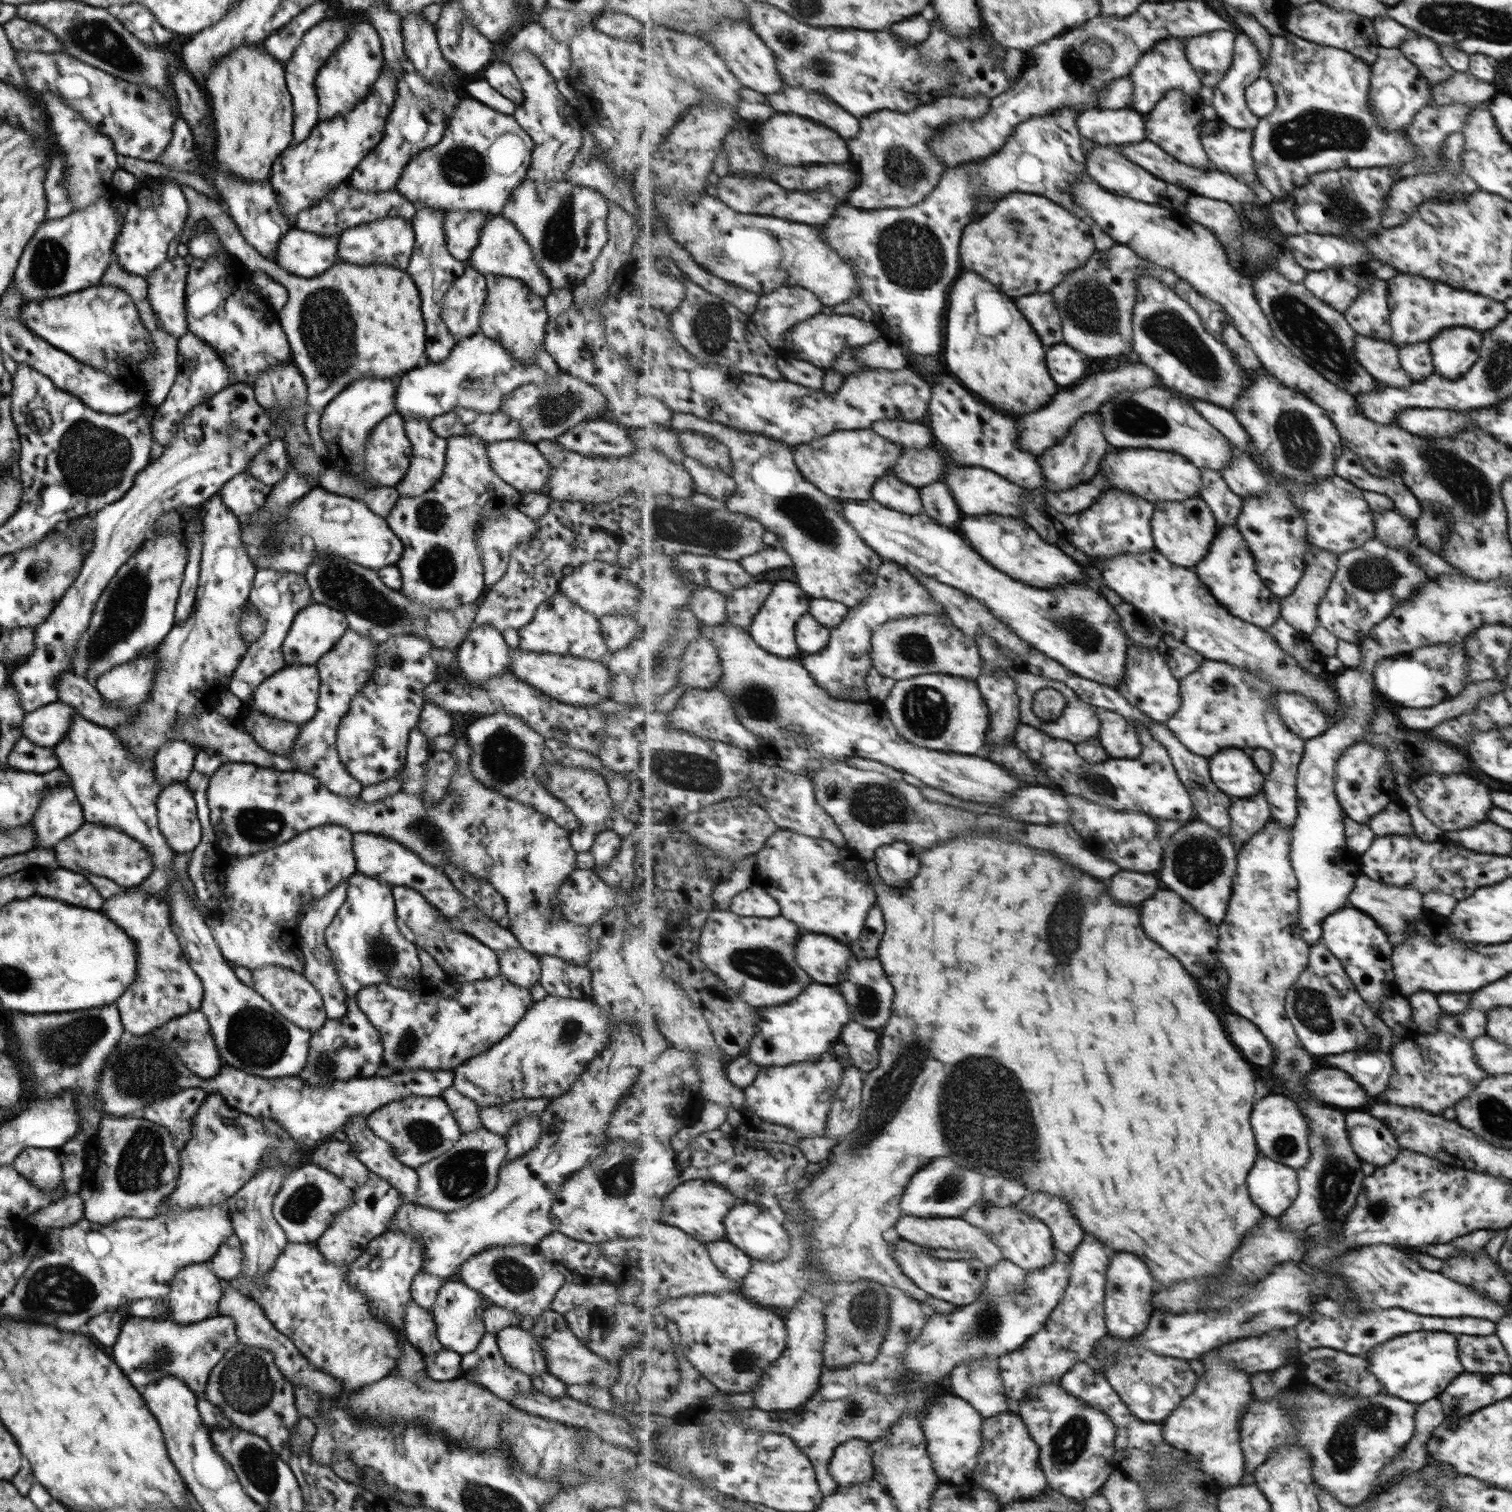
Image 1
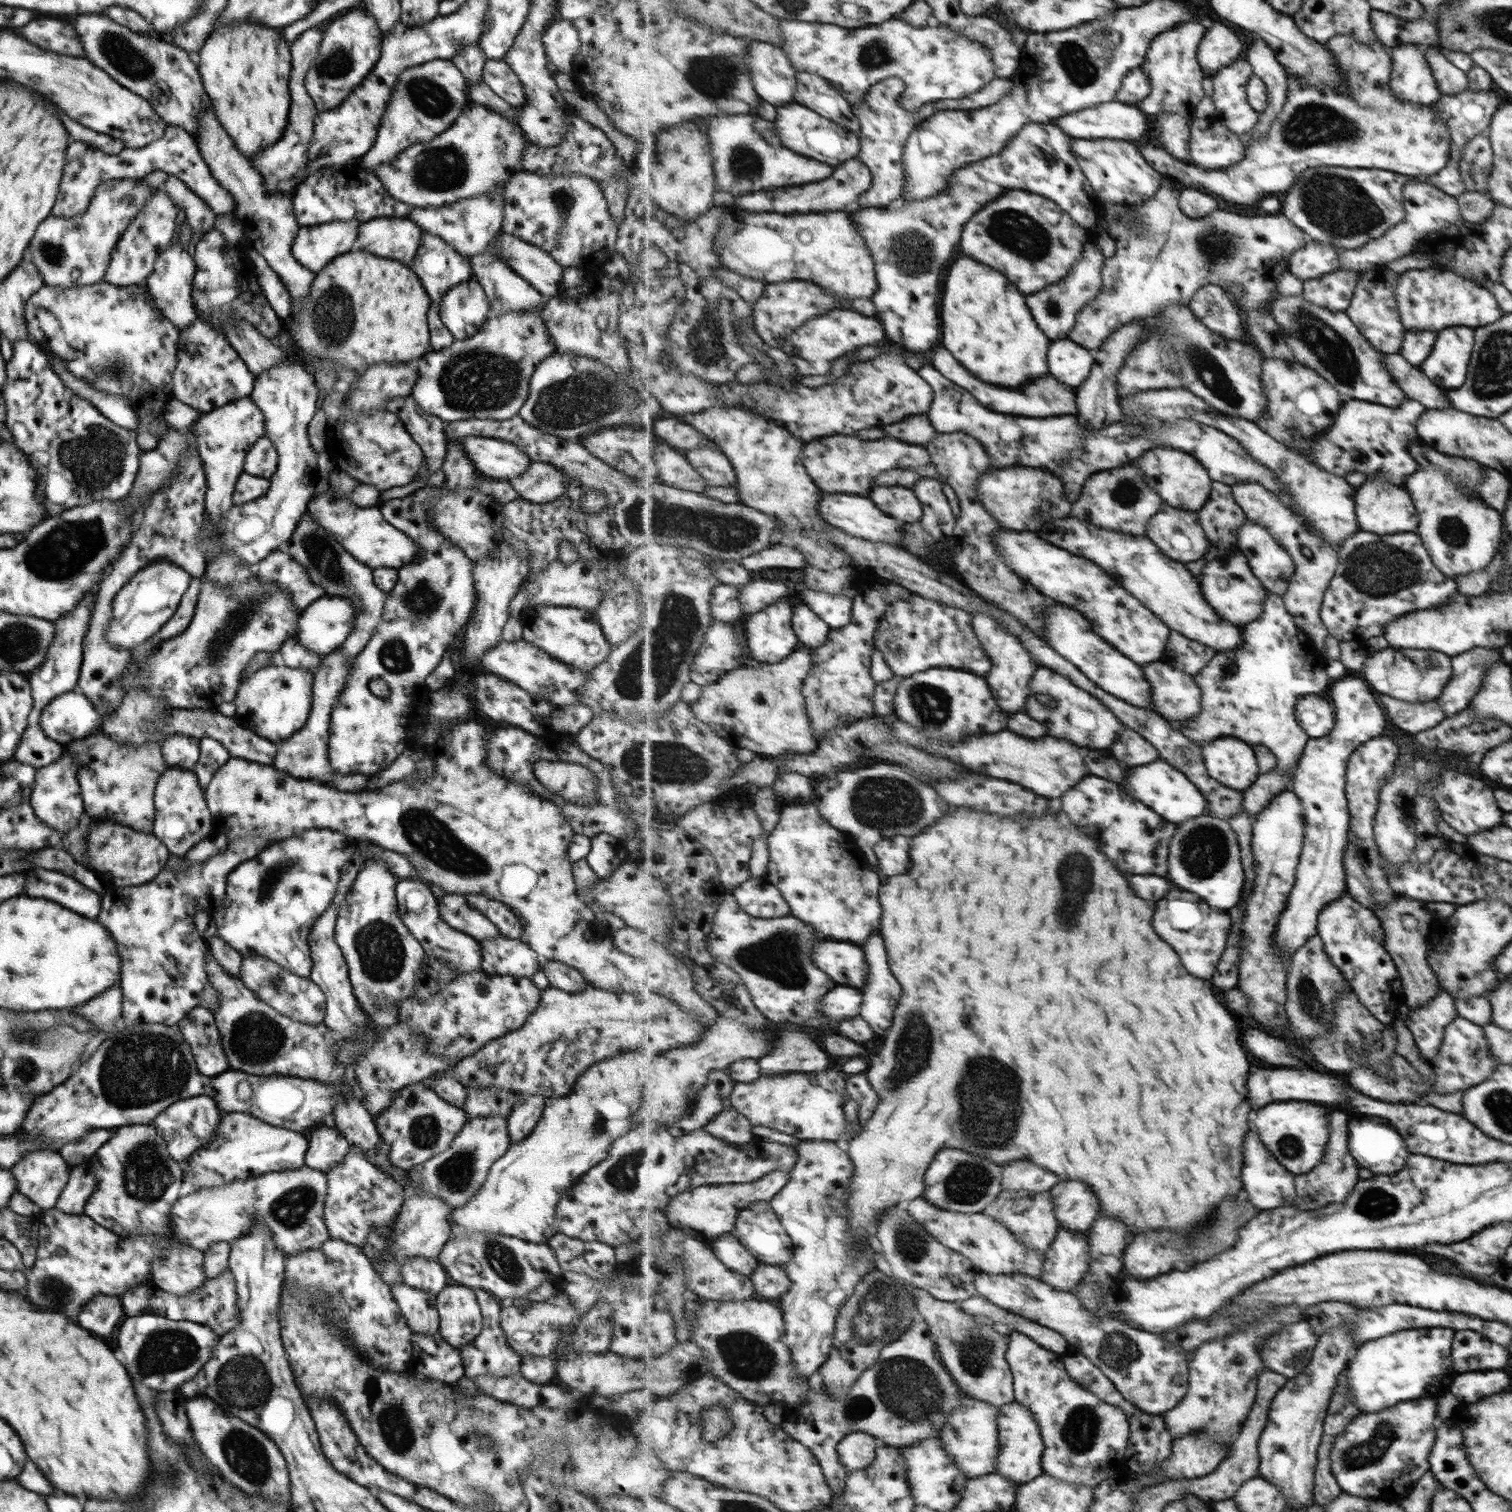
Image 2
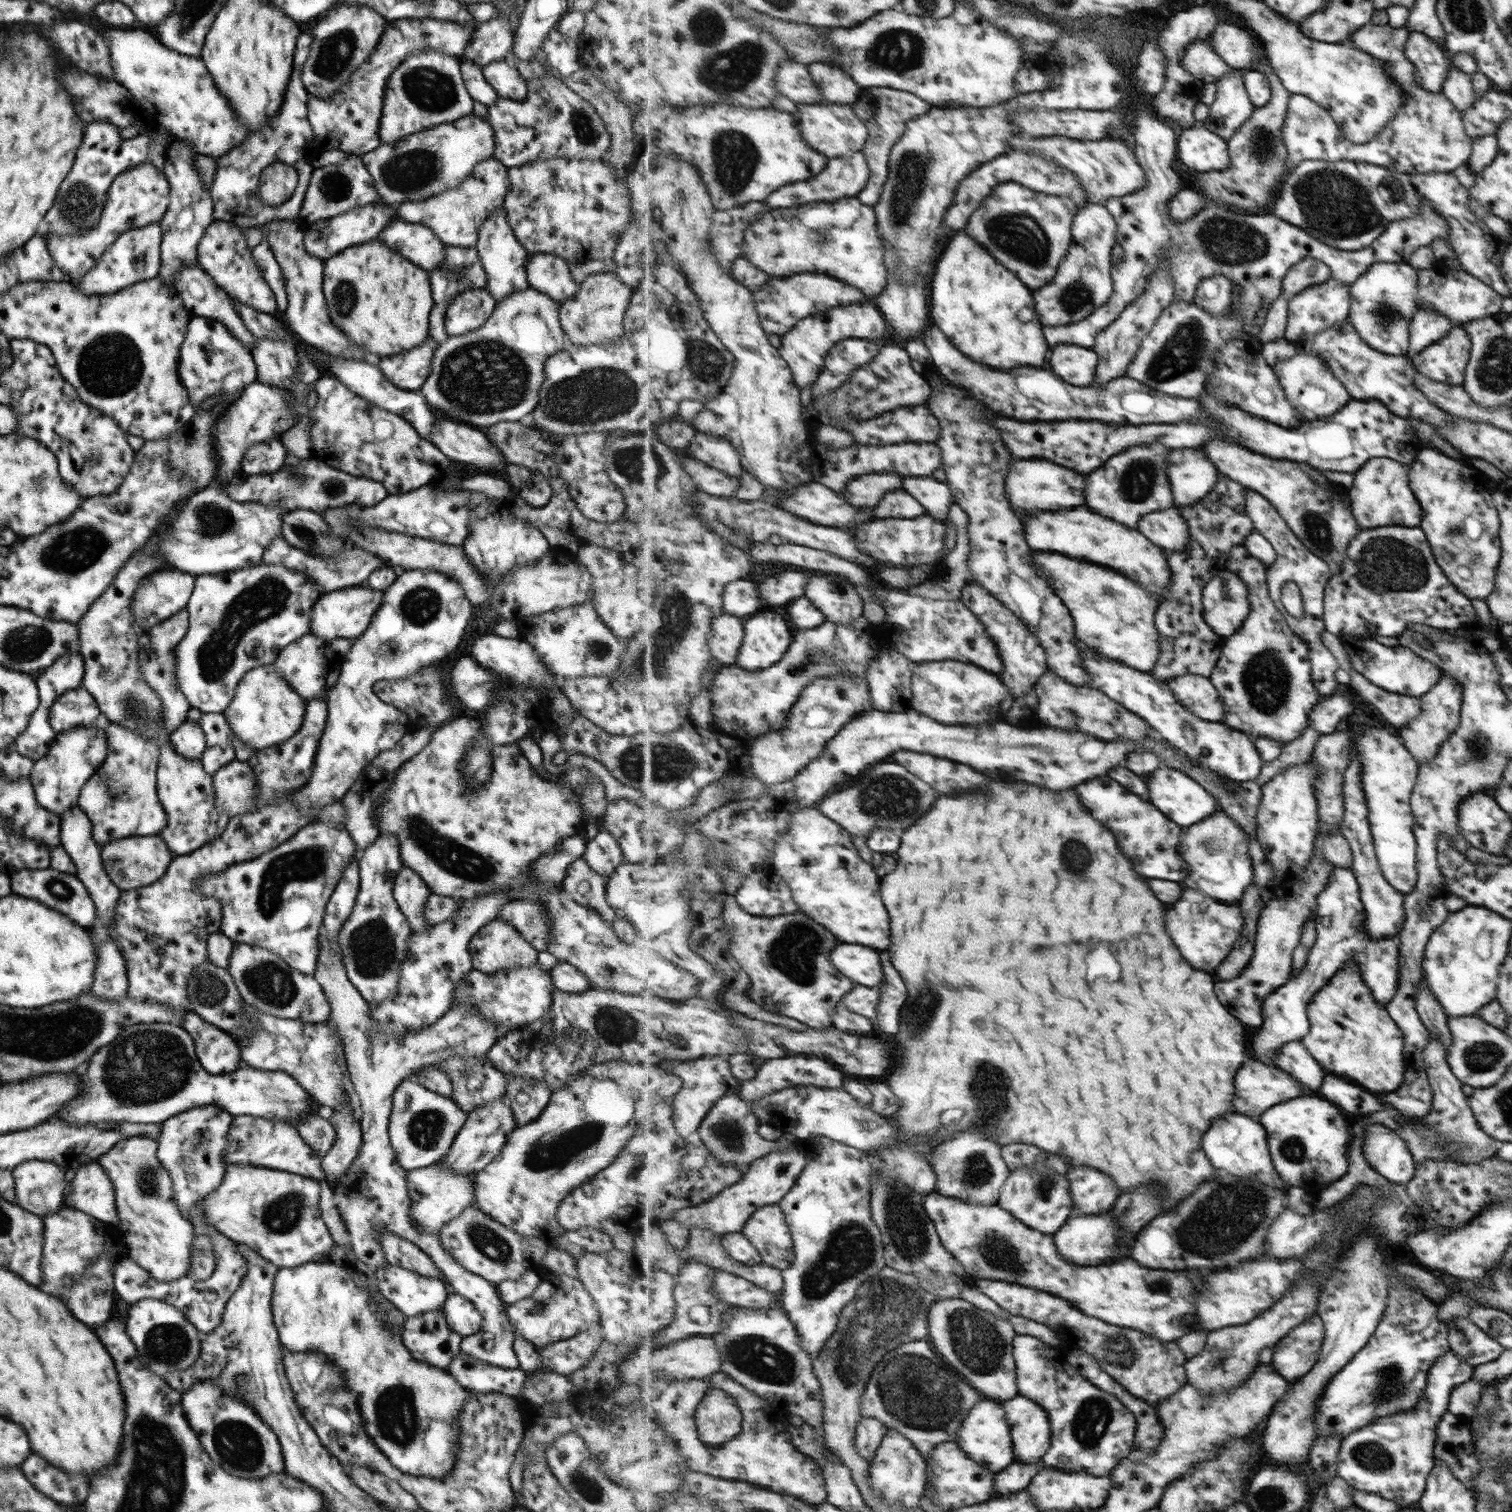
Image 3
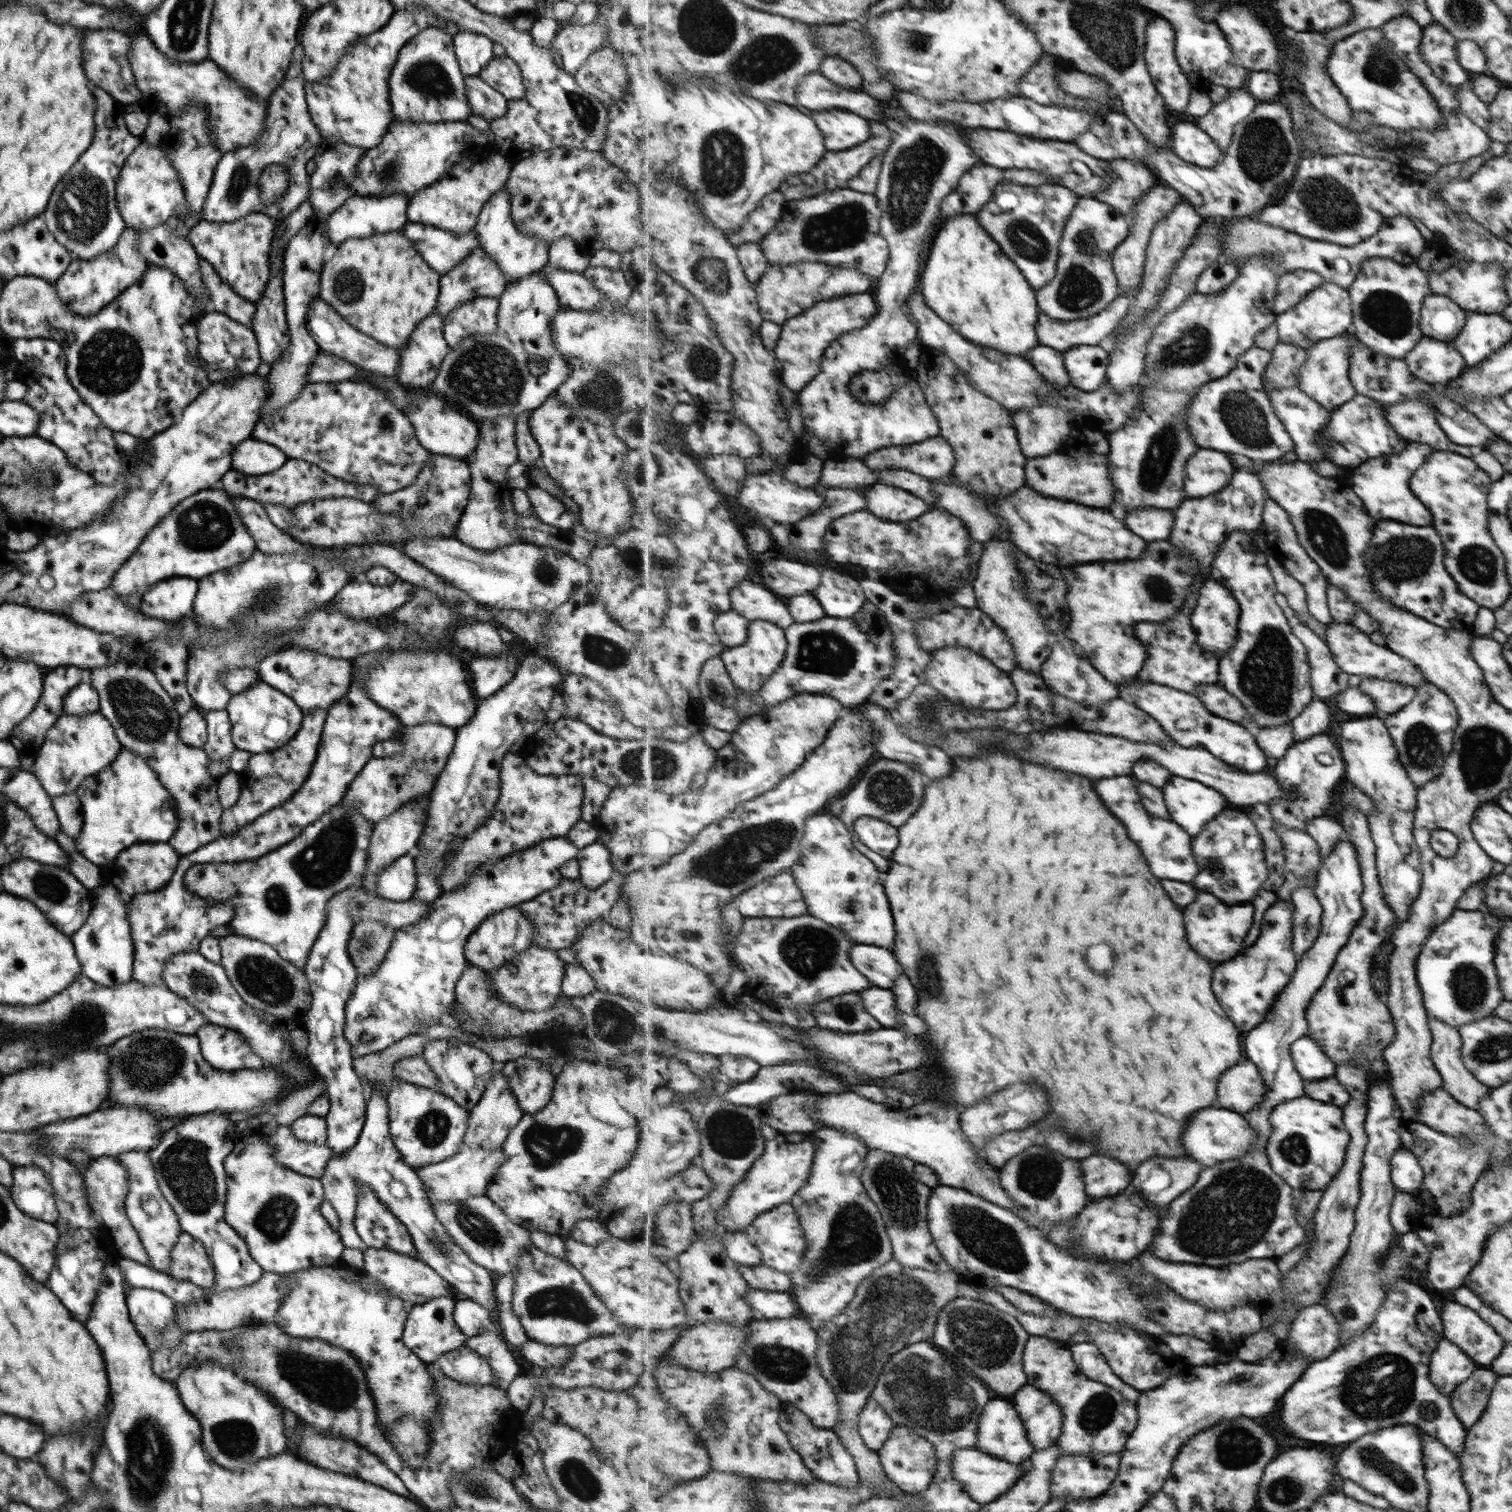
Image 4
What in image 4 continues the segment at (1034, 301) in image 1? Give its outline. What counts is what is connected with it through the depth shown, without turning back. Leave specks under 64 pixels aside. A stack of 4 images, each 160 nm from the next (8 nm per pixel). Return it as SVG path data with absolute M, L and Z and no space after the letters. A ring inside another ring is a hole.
M1081 197L1074 214L1066 224L1066 230L1060 244L1060 257L1058 262L1058 275L1050 283L1037 290L1038 305L1041 314L1046 314L1055 320L1074 321L1099 315L1121 294L1118 277L1115 273L1114 252L1130 235L1131 221L1115 206L1106 204L1091 197Z

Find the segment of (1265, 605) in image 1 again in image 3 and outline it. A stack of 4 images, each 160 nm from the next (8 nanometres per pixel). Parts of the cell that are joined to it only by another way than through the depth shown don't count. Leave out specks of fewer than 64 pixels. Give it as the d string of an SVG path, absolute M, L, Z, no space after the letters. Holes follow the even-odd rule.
M1227 568L1210 580L1202 601L1207 624L1225 640L1243 627L1251 613L1250 588Z

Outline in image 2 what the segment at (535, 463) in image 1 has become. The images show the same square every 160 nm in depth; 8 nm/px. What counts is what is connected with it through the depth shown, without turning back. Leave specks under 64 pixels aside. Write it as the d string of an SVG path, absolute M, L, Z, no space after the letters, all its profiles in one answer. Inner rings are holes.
M464 436L457 440L474 467L485 478L507 481L519 476L530 465L521 449L504 440L481 436Z

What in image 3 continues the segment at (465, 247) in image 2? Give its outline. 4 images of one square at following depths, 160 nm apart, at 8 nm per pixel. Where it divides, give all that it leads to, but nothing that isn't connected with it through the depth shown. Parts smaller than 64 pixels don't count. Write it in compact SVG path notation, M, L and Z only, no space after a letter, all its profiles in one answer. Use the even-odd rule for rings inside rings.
M489 158L475 164L471 174L457 187L441 192L425 201L399 204L395 209L398 218L413 224L428 226L434 235L450 247L474 247L480 226L491 210L503 205L507 191L506 170L499 161Z

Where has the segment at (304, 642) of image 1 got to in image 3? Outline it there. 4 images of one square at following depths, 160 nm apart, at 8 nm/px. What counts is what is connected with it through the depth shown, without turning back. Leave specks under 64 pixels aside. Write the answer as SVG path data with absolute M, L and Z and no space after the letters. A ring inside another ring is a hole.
M343 587L326 592L318 597L311 608L309 635L329 644L335 638L357 639L371 622L375 610L379 608L383 591L372 588Z

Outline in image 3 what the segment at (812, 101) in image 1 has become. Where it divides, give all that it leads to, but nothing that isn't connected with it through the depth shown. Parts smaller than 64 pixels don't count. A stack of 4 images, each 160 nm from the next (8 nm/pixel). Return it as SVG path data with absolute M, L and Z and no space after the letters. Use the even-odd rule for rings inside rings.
M817 62L808 65L810 69L811 76L817 83L818 88L821 89L823 100L821 104L849 104L851 105L858 100L859 94L863 88L854 81L854 78L850 74L847 74L839 66L835 65L832 62Z

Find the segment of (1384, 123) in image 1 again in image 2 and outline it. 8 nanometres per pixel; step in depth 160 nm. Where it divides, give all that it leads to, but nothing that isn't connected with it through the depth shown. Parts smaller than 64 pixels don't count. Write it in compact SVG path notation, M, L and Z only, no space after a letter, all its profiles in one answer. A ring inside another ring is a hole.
M1425 45L1390 47L1390 56L1392 70L1389 85L1399 99L1411 104L1430 105L1441 98L1441 91L1426 58Z

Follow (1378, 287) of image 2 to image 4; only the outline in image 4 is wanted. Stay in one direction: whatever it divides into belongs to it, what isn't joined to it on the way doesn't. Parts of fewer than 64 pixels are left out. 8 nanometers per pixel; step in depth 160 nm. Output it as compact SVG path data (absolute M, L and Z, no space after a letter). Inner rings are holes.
M1368 258L1368 260L1361 262L1355 280L1346 288L1346 291L1349 293L1353 305L1353 324L1351 324L1350 332L1373 352L1391 358L1403 359L1413 350L1415 343L1423 337L1421 327L1419 327L1420 312L1422 303L1430 294L1430 289L1429 278L1417 265L1401 266L1401 264L1391 262L1386 258Z

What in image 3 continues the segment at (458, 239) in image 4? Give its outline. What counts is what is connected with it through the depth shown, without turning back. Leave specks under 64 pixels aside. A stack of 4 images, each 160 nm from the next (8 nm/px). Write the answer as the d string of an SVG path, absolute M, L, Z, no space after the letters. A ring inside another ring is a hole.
M401 218L389 221L375 240L394 249L411 264L427 272L441 264L442 248L446 247L428 226L413 224Z

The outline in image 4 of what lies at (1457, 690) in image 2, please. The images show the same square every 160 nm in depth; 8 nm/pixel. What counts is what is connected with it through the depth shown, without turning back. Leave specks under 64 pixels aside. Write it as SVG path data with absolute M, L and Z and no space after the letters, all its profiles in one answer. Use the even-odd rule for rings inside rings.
M1425 682L1414 689L1413 698L1393 714L1381 716L1398 750L1400 765L1407 776L1421 788L1423 783L1438 778L1443 760L1452 748L1451 734L1457 726L1457 713L1453 702L1442 689Z

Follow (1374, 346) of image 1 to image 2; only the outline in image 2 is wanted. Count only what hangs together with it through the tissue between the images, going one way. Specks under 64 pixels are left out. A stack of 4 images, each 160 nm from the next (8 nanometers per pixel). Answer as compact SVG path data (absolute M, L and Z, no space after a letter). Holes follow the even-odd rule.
M1380 353L1380 357L1381 355L1390 376L1397 381L1407 397L1423 404L1424 409L1451 408L1451 404L1442 395L1442 388L1433 384L1420 368L1411 366L1399 353Z

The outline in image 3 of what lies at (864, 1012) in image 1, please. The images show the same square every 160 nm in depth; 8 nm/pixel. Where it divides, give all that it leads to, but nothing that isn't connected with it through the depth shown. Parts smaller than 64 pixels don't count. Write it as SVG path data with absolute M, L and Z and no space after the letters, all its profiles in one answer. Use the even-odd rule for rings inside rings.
M883 960L883 966L887 968L887 980L879 985L883 990L881 1003L878 1004L878 1015L876 1016L876 1030L883 1030L887 1034L899 1032L899 1020L901 1020L901 1008L907 1002L907 986L901 978L901 974L893 968L891 960Z

